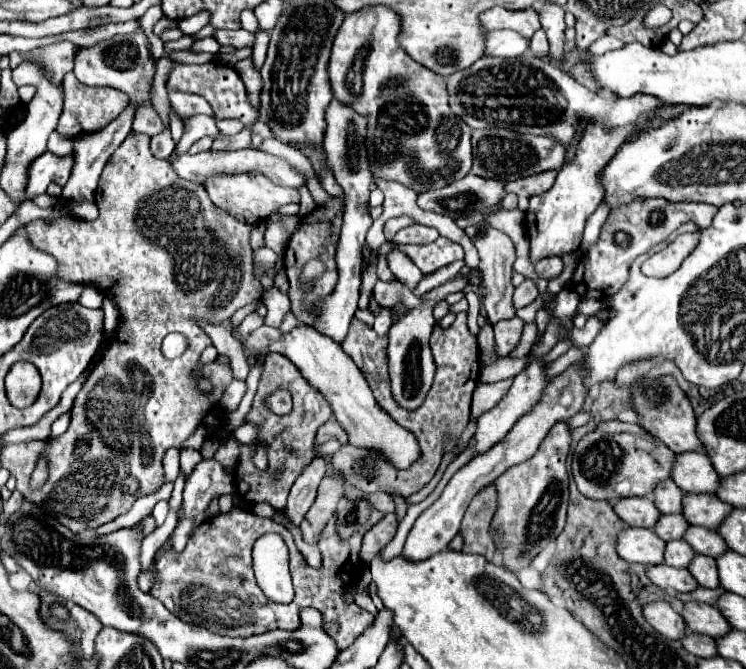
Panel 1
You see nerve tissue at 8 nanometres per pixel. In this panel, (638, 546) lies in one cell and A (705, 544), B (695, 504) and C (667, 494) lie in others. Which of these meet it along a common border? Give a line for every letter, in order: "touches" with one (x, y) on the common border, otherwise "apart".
A: apart
B: apart
C: apart

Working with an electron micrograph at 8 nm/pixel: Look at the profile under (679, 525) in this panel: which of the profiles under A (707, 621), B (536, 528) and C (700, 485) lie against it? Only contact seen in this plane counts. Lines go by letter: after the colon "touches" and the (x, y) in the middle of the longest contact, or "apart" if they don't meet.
A: apart
B: apart
C: apart

